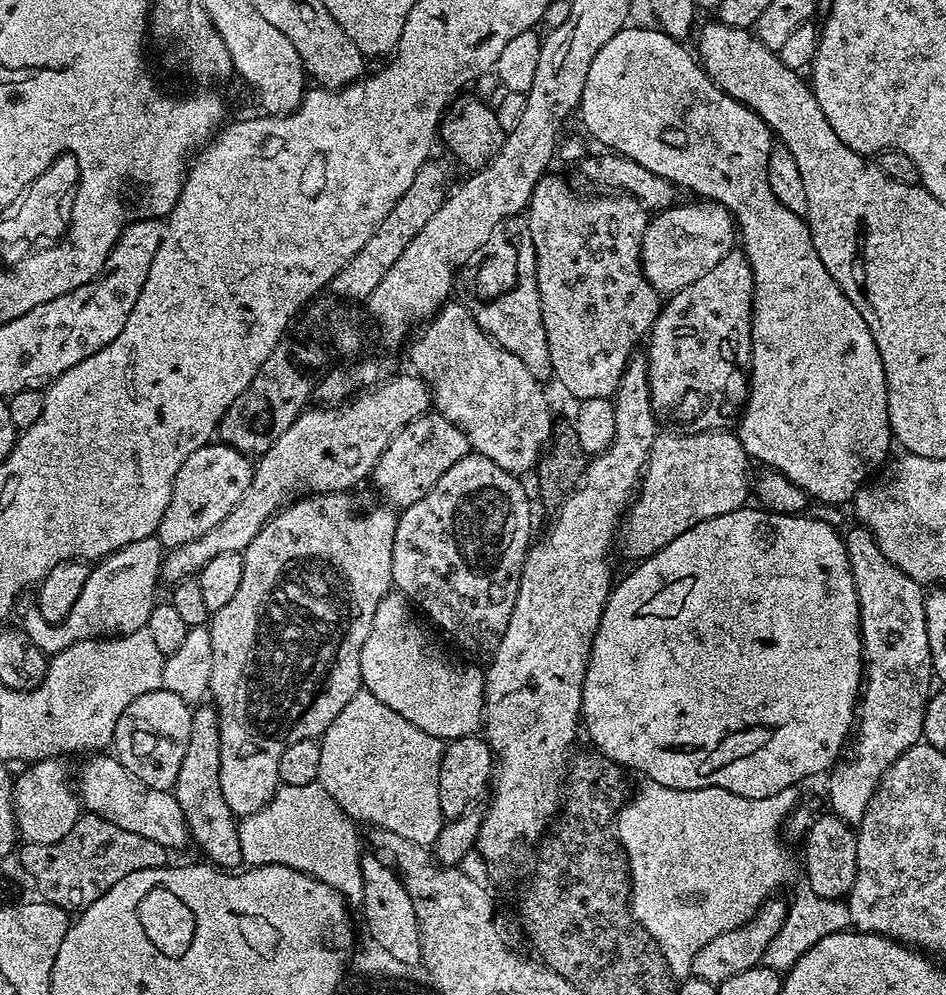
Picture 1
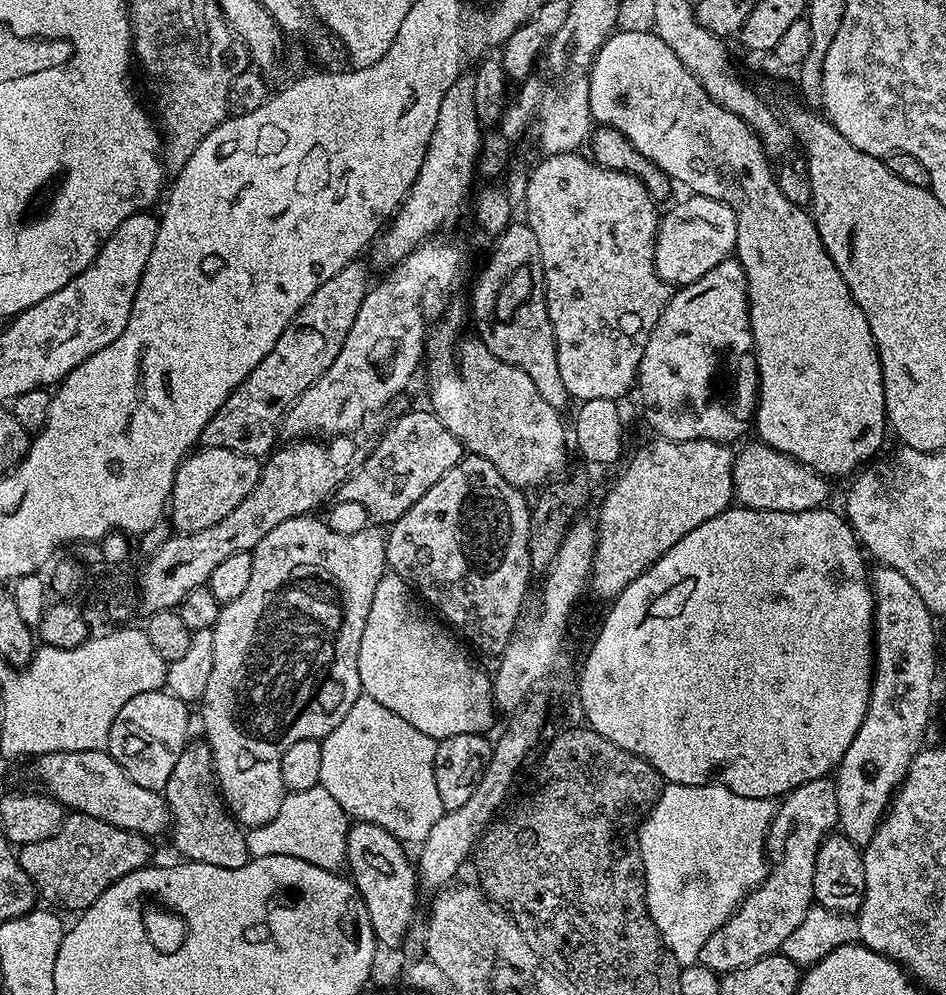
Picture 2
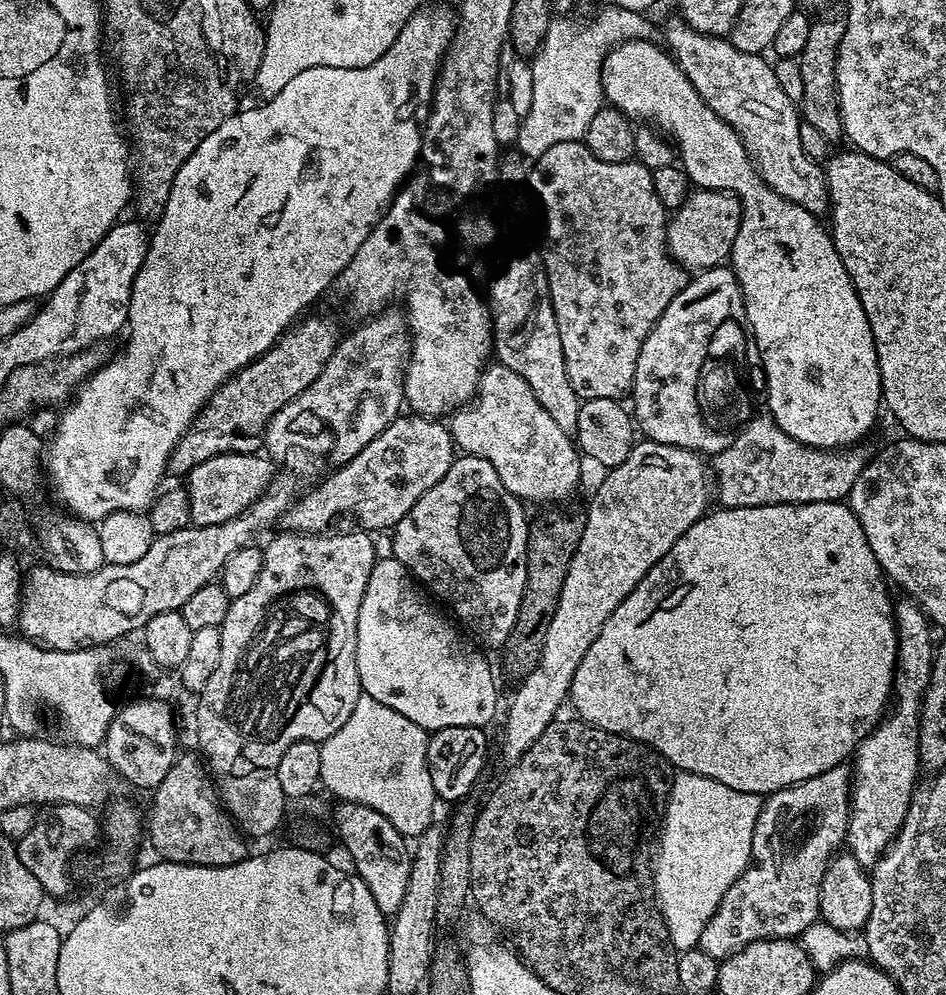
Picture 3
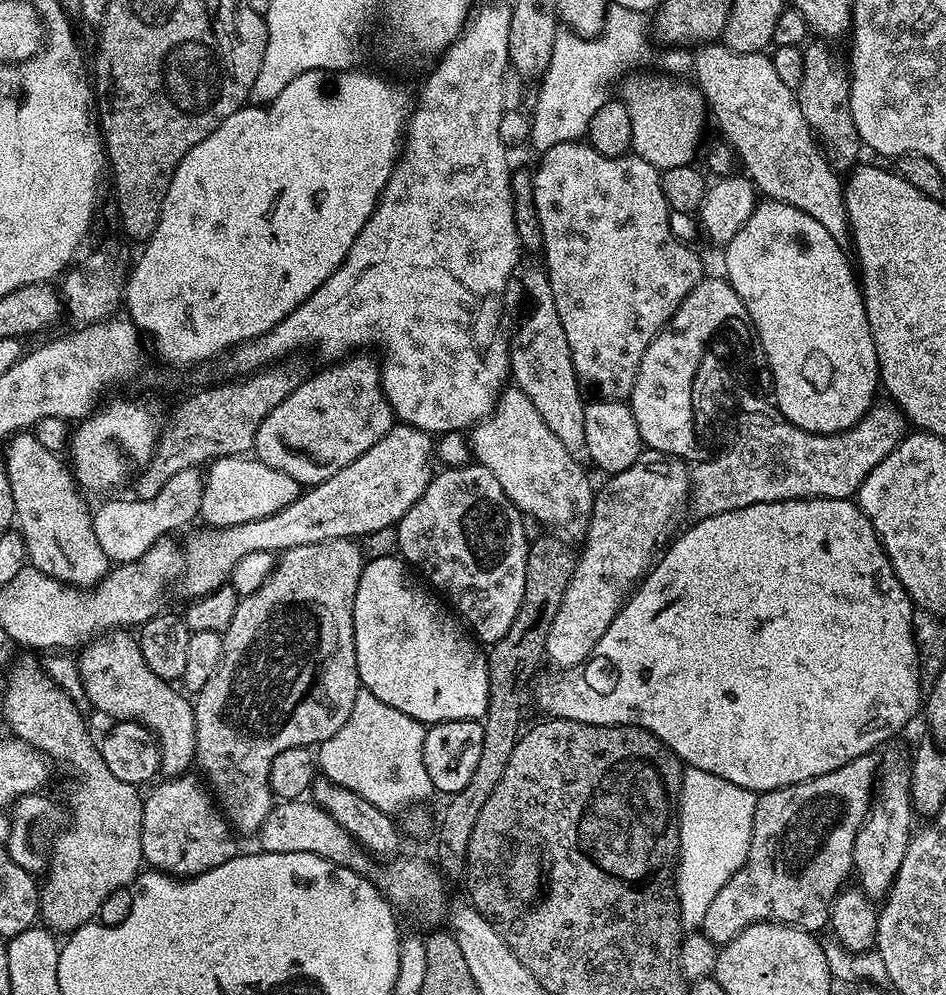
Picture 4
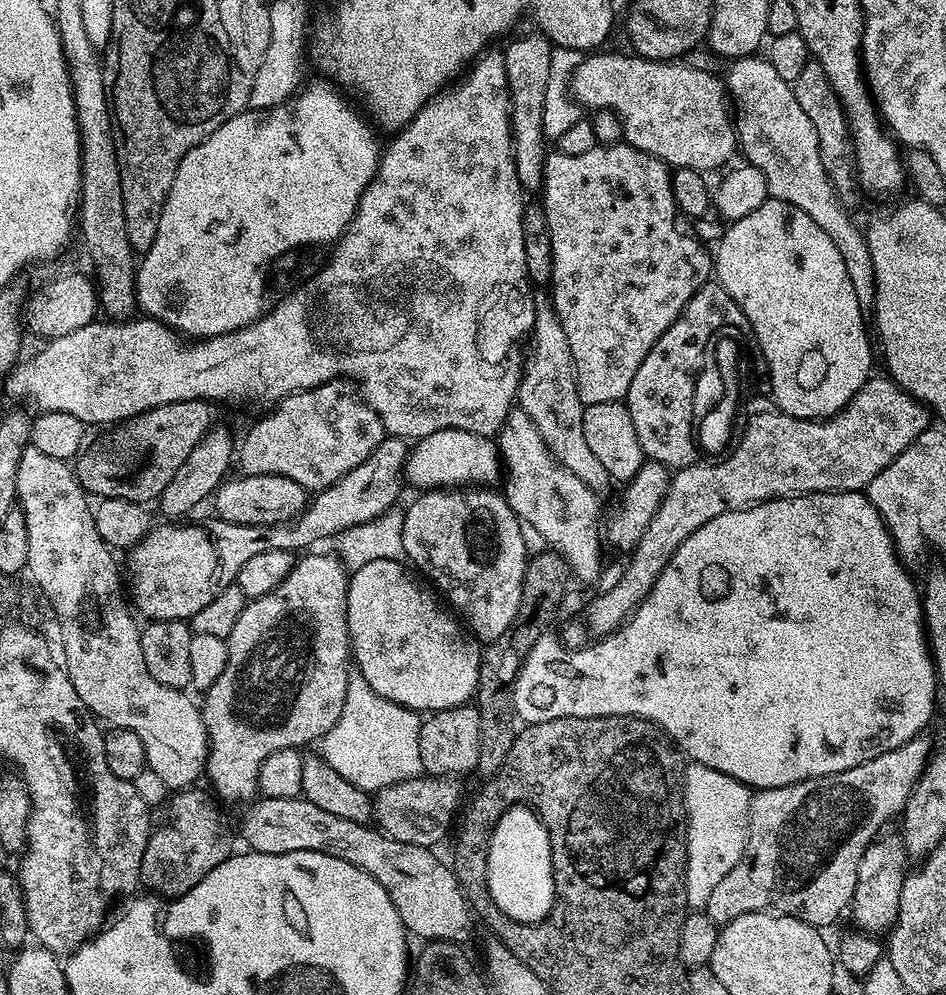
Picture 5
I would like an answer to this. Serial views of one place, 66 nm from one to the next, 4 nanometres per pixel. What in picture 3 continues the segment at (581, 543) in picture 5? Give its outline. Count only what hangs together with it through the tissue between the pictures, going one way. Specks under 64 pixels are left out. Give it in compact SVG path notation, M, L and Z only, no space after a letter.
M499 362L489 363L484 369L474 399L451 413L450 431L453 445L461 453L490 462L490 466L494 466L494 474L502 478L502 486L506 486L506 490L521 502L527 502L529 505L540 504L536 506L564 502L560 500L566 499L580 480L582 458L571 435L559 429L558 422L555 422L550 414L546 414L542 402L534 398L534 390L530 390L526 378L514 374L514 370L502 366Z

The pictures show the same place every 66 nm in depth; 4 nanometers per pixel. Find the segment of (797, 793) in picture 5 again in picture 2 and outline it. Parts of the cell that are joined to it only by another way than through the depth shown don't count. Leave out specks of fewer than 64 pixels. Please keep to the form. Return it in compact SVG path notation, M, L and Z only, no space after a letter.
M832 778L811 780L798 786L779 801L774 818L768 827L768 837L764 843L764 850L768 857L768 874L757 888L752 889L740 907L732 913L732 917L725 922L710 938L706 938L706 946L702 946L699 963L710 970L723 974L733 972L742 966L750 966L758 962L763 956L779 953L784 947L786 938L802 926L802 918L814 906L812 891L814 890L814 862L822 842L833 835L838 824L838 802L836 801L836 781Z

